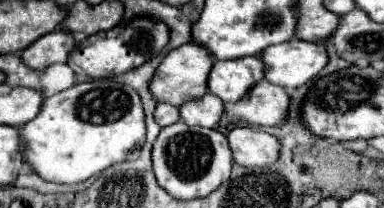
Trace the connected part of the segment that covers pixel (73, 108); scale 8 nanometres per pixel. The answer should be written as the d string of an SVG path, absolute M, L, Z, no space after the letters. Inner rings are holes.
M104 79L76 83L70 89L44 99L44 105L40 107L40 113L36 115L36 119L20 127L24 163L44 181L66 183L66 185L82 183L98 175L106 167L122 163L134 147L140 147L144 143L144 139L146 139L144 111L142 111L138 93L128 85L120 85L120 83L104 81Z

